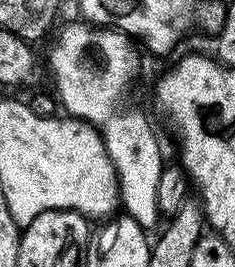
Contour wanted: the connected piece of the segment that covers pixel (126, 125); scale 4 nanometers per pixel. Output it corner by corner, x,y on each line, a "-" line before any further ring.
83,19
63,26
49,53
53,87
62,110
100,130
120,183
126,216
151,231
161,214
156,188
165,166
161,145
150,121
137,109
123,109
123,97
139,73
141,59
136,42
124,30
96,27

